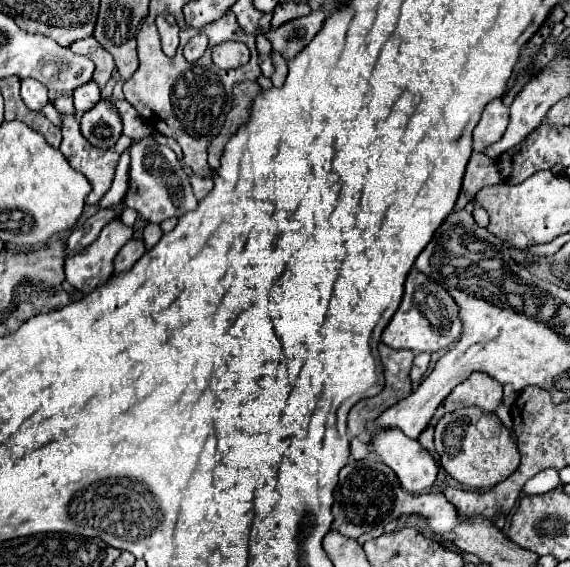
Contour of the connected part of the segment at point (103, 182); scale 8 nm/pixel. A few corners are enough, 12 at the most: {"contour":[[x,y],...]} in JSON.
{"contour":[[62,115],[60,151],[92,183],[86,205],[110,189],[118,153],[86,143],[76,115]]}

